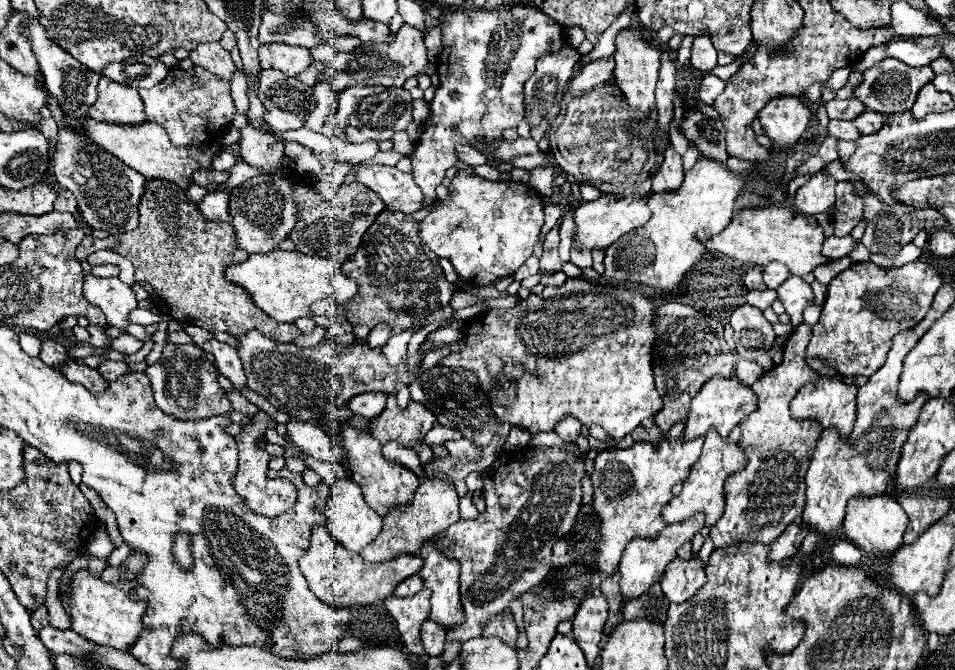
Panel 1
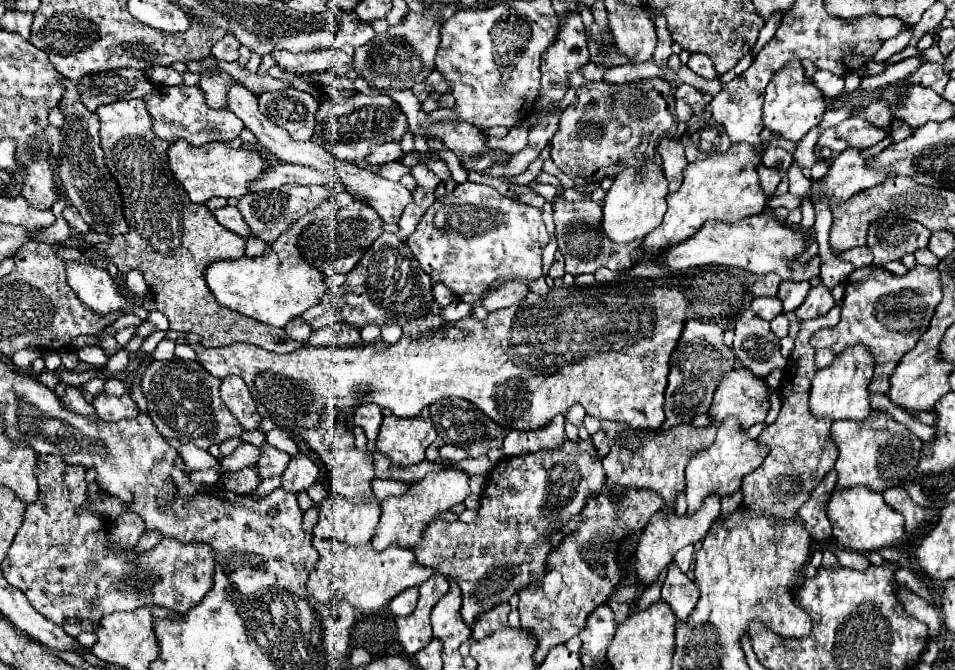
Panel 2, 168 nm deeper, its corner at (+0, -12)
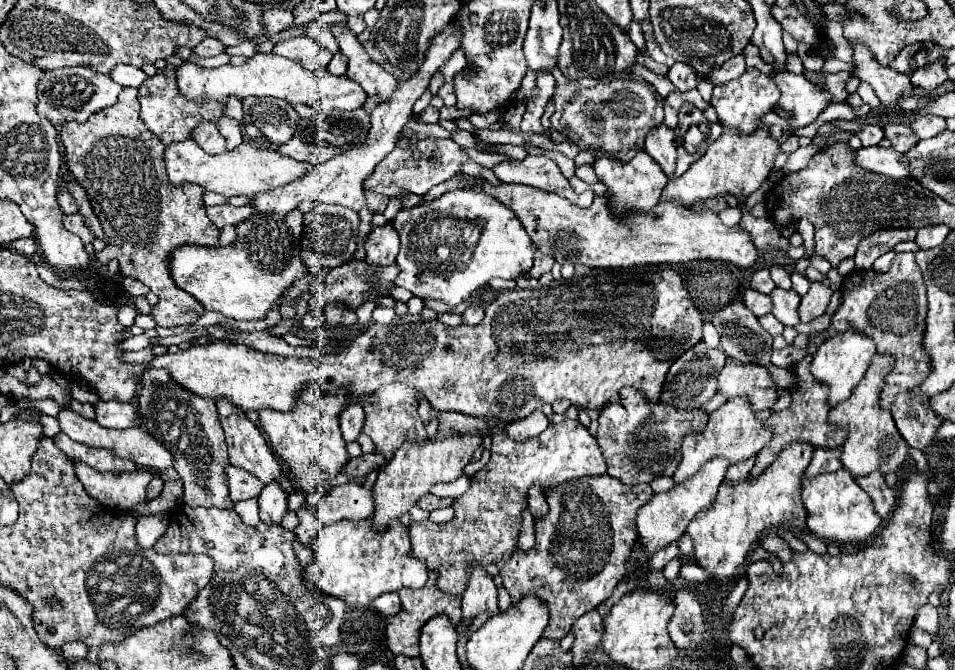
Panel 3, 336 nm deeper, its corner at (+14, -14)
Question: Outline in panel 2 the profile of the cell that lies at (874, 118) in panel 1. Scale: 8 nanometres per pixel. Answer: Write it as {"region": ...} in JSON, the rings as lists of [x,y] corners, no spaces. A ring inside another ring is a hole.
{"region":[[[896,119],[896,123],[892,125],[892,129],[890,129],[888,135],[894,139],[894,143],[898,143],[898,141],[904,141],[906,137],[912,135],[912,127],[910,125],[904,125],[900,119]]]}

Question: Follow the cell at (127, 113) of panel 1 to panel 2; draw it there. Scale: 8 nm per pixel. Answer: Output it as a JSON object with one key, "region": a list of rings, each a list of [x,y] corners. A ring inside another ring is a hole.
{"region":[[[116,101],[98,107],[96,113],[100,119],[100,145],[108,169],[120,185],[124,219],[128,221],[126,235],[114,237],[110,245],[102,245],[96,251],[106,253],[122,273],[138,269],[144,275],[146,285],[154,291],[154,303],[168,317],[172,331],[198,333],[202,345],[214,349],[232,343],[250,343],[274,353],[300,349],[304,343],[288,339],[282,329],[222,307],[210,293],[204,281],[206,265],[210,261],[242,257],[246,239],[224,229],[206,205],[188,199],[168,165],[170,143],[152,133],[152,117],[148,117],[144,101]]]}

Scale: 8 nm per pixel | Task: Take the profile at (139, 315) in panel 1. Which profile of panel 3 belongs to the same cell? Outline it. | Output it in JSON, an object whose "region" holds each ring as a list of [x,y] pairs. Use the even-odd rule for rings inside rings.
{"region":[[[120,307],[120,311],[118,311],[118,321],[120,321],[120,325],[124,325],[124,327],[130,327],[130,325],[134,325],[134,317],[136,317],[136,309],[134,307]]]}

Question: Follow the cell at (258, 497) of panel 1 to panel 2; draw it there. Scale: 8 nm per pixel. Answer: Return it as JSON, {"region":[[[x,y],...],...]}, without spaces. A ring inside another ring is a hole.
{"region":[[[252,467],[236,471],[224,479],[224,487],[236,495],[244,495],[244,493],[256,489],[258,483],[260,483],[260,477]]]}

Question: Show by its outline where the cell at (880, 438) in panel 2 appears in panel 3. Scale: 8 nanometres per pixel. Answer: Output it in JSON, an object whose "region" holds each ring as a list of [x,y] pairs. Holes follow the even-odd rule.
{"region":[[[874,355],[870,371],[866,371],[862,383],[858,383],[858,387],[854,389],[854,395],[850,395],[850,399],[846,399],[846,403],[840,403],[840,407],[848,407],[840,413],[840,407],[834,407],[834,411],[830,411],[828,415],[828,423],[832,427],[842,427],[848,429],[848,437],[844,441],[844,445],[840,447],[840,463],[842,469],[846,469],[852,477],[864,477],[872,471],[880,471],[882,475],[886,473],[894,473],[906,459],[908,455],[908,443],[902,439],[902,435],[898,433],[892,415],[886,411],[878,411],[872,407],[878,407],[878,395],[882,389],[882,375],[886,375],[886,371],[890,371],[890,355]]]}

